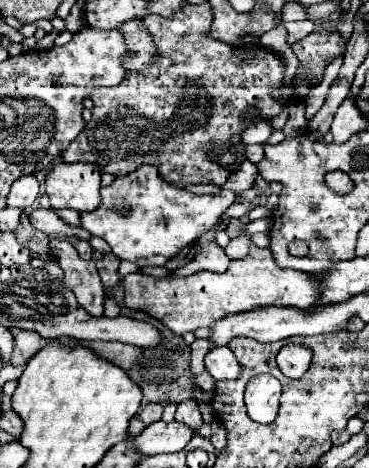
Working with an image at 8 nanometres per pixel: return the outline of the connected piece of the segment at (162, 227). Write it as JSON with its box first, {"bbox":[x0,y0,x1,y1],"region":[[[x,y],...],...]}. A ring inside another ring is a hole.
{"bbox":[80,165,234,267],"region":[[[140,165],[136,171],[116,177],[112,185],[100,189],[102,203],[90,213],[80,213],[82,227],[102,237],[118,259],[132,261],[138,267],[166,265],[184,247],[194,245],[208,233],[234,203],[234,193],[222,189],[220,193],[188,193],[166,183],[154,165]]]}

